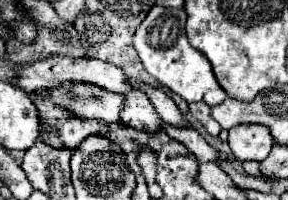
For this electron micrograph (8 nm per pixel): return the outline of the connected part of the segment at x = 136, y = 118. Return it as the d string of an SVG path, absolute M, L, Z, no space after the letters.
M132 89L132 91L124 93L120 121L124 125L142 129L148 133L154 129L160 129L160 123L158 123L160 117L158 117L158 113L154 113L154 107L150 105L146 93L142 93L140 89Z

